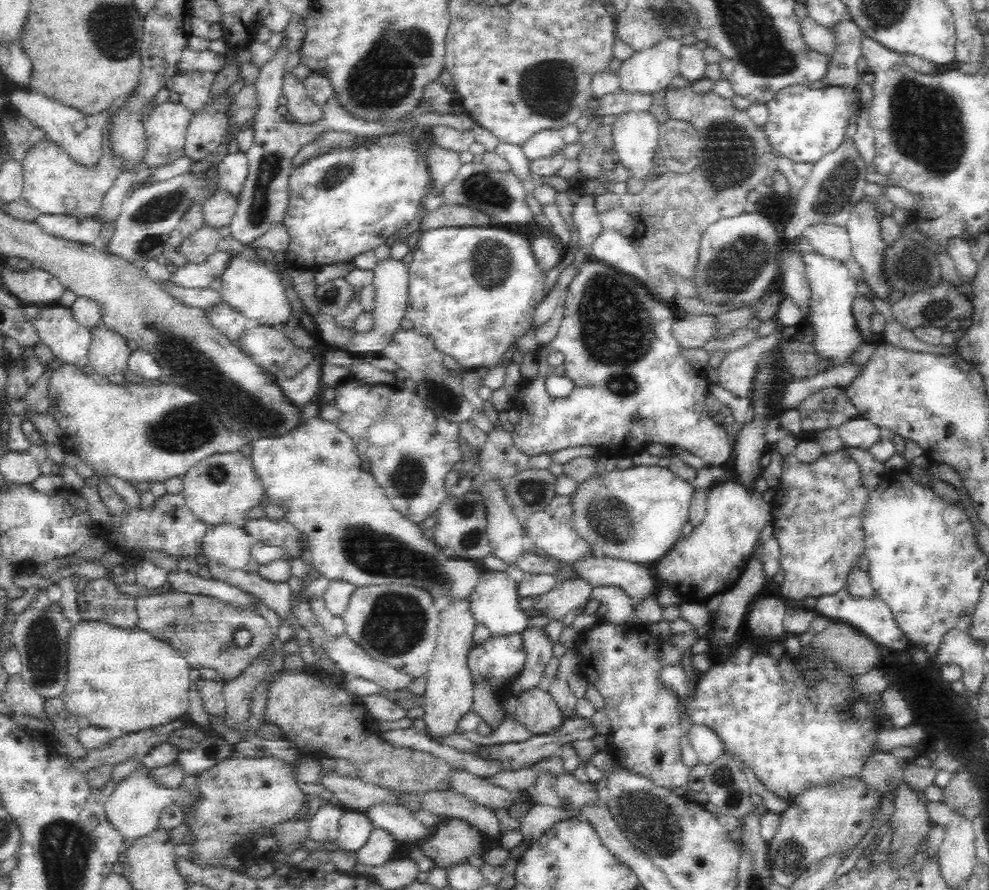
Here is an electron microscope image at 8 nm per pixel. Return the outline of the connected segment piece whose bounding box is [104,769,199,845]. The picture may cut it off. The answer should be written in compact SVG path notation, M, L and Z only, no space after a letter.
M139 770L131 772L122 782L118 783L112 794L106 798L104 810L110 826L118 832L126 844L132 844L138 838L148 836L159 827L161 810L170 803L183 802L194 807L199 798L180 792L177 789L168 789L158 786L147 776L142 776Z

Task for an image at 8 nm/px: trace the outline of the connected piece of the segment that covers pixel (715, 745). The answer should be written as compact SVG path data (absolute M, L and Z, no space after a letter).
M692 724L685 736L701 763L708 764L725 752L722 739L705 724Z

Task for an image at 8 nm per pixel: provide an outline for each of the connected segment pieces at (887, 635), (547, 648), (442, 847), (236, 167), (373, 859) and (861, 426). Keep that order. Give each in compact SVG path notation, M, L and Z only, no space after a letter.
M844 587L834 594L820 596L820 600L818 600L816 606L818 606L818 615L822 614L822 616L831 620L838 620L840 623L852 625L860 633L865 634L868 638L874 640L874 642L878 642L878 644L884 644L884 646L896 648L896 650L904 650L908 646L916 648L914 643L908 638L908 635L902 630L902 626L900 626L896 617L894 617L890 603L876 591L868 596L856 596L852 595Z
M528 628L521 633L525 650L525 661L517 679L512 682L512 693L534 688L542 676L546 663L552 655L552 644L545 640L542 628Z
M454 818L440 823L430 842L422 845L426 856L434 860L435 866L444 868L458 861L465 861L470 854L482 851L482 836L464 819Z
M245 152L228 153L217 164L215 171L219 178L219 188L237 200L247 179L248 165Z
M373 827L368 842L356 852L358 862L364 866L380 866L396 855L399 842L386 829Z
M861 417L849 420L836 428L840 441L845 448L868 451L868 448L880 440L880 428Z

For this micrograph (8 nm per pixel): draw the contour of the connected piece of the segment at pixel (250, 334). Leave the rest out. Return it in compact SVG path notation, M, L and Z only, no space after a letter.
M258 325L244 328L235 340L252 359L279 378L292 376L311 357L311 352L294 348L279 327Z

